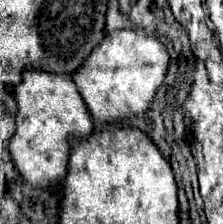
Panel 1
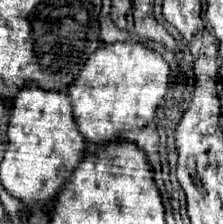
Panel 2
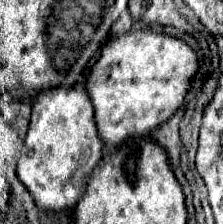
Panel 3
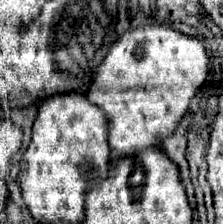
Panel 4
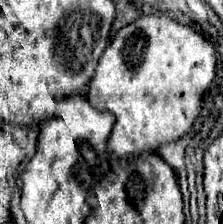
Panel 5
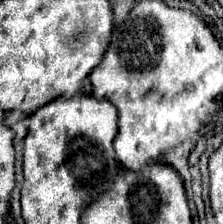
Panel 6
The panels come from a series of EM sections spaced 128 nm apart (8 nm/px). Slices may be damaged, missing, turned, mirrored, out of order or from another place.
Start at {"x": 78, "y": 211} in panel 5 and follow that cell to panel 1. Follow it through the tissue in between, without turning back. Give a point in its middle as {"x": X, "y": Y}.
{"x": 52, "y": 111}

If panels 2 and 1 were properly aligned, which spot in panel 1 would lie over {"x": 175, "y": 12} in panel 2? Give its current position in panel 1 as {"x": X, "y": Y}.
{"x": 181, "y": 0}

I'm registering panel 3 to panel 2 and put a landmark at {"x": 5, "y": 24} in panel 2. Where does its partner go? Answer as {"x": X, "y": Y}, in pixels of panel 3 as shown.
{"x": 15, "y": 17}

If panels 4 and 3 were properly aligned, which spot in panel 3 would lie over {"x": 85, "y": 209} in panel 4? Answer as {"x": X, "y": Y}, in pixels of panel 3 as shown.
{"x": 84, "y": 205}

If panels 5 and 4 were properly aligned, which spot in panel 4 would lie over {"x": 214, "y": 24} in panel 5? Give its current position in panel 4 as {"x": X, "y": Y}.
{"x": 219, "y": 26}

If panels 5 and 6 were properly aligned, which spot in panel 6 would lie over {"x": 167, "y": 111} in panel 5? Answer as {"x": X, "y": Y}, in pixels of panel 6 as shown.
{"x": 167, "y": 106}

